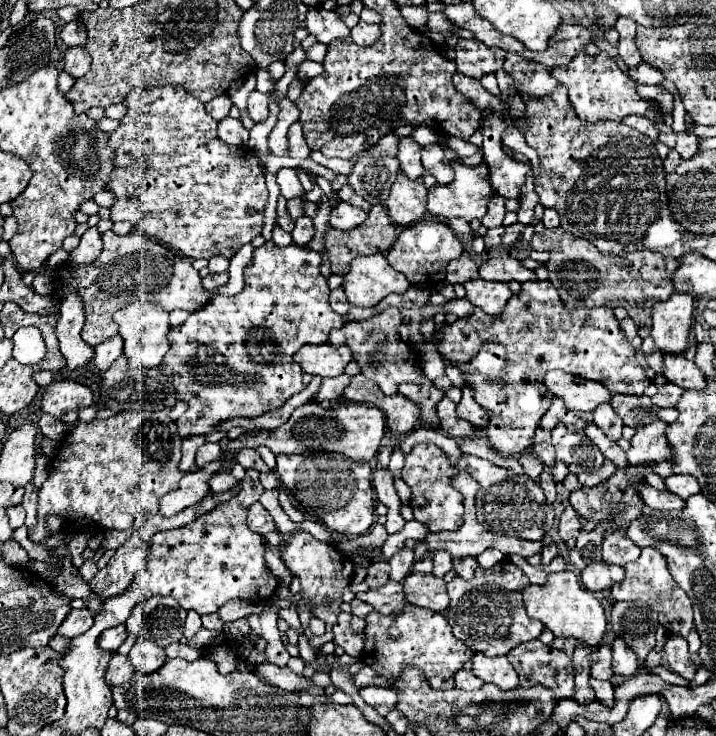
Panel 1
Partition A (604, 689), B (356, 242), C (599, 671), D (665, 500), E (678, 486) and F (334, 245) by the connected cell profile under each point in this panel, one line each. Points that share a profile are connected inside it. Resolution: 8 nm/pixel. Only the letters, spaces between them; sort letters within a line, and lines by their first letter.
A
B F
C
D
E

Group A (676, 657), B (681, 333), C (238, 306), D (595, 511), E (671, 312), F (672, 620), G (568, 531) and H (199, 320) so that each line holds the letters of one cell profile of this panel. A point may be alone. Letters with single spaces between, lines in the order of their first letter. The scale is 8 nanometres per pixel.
A
B E
C H
D
F
G

